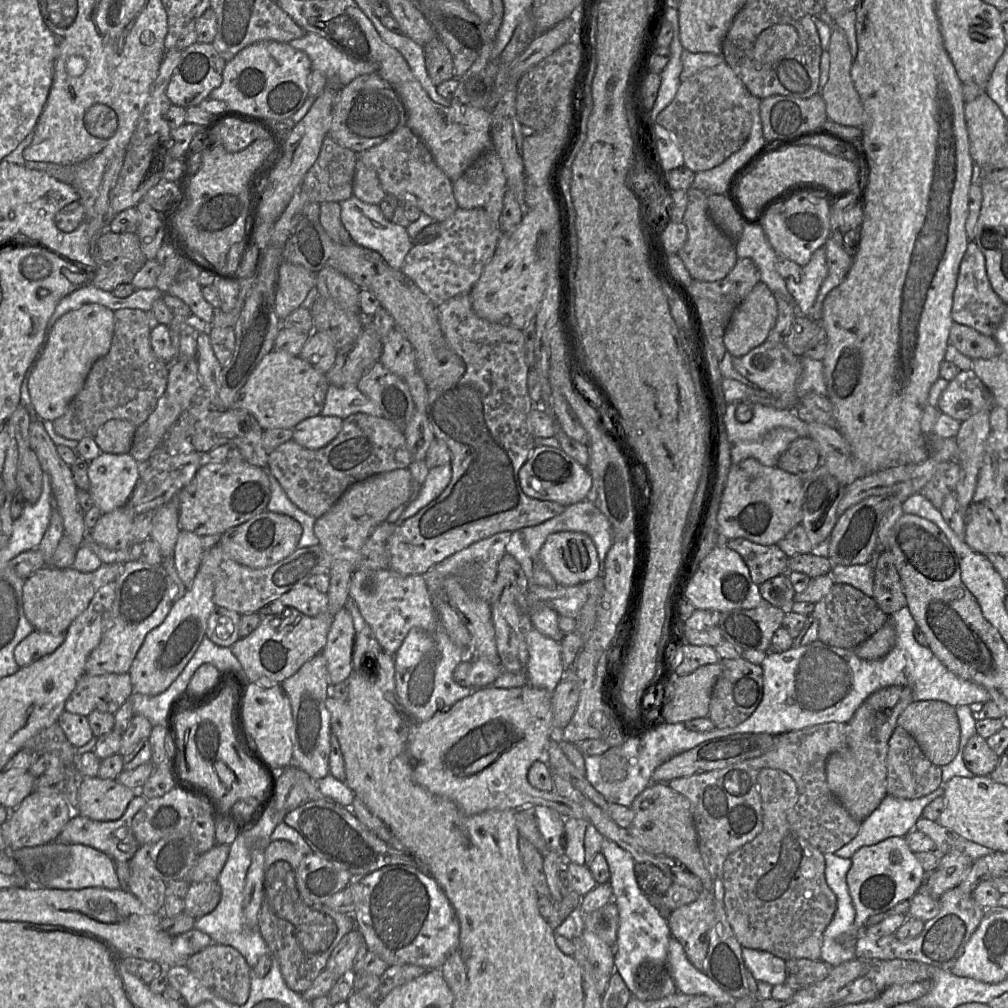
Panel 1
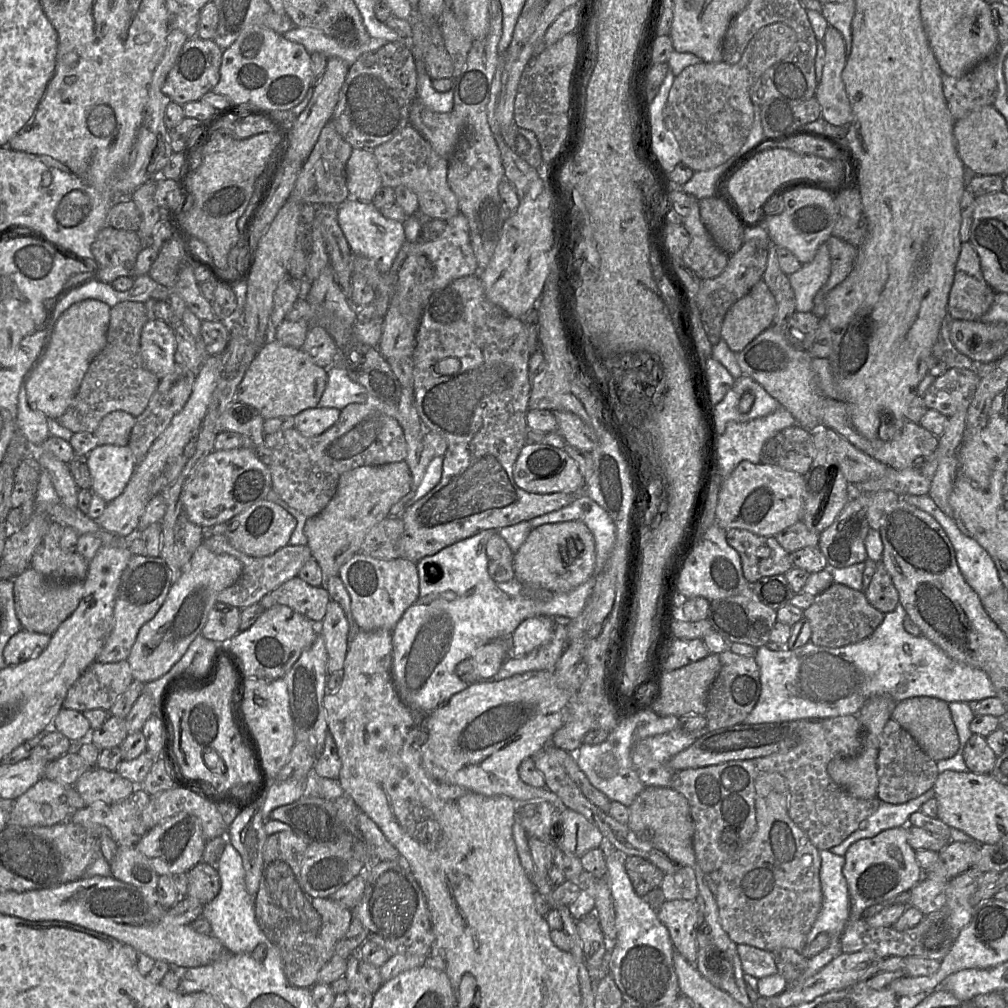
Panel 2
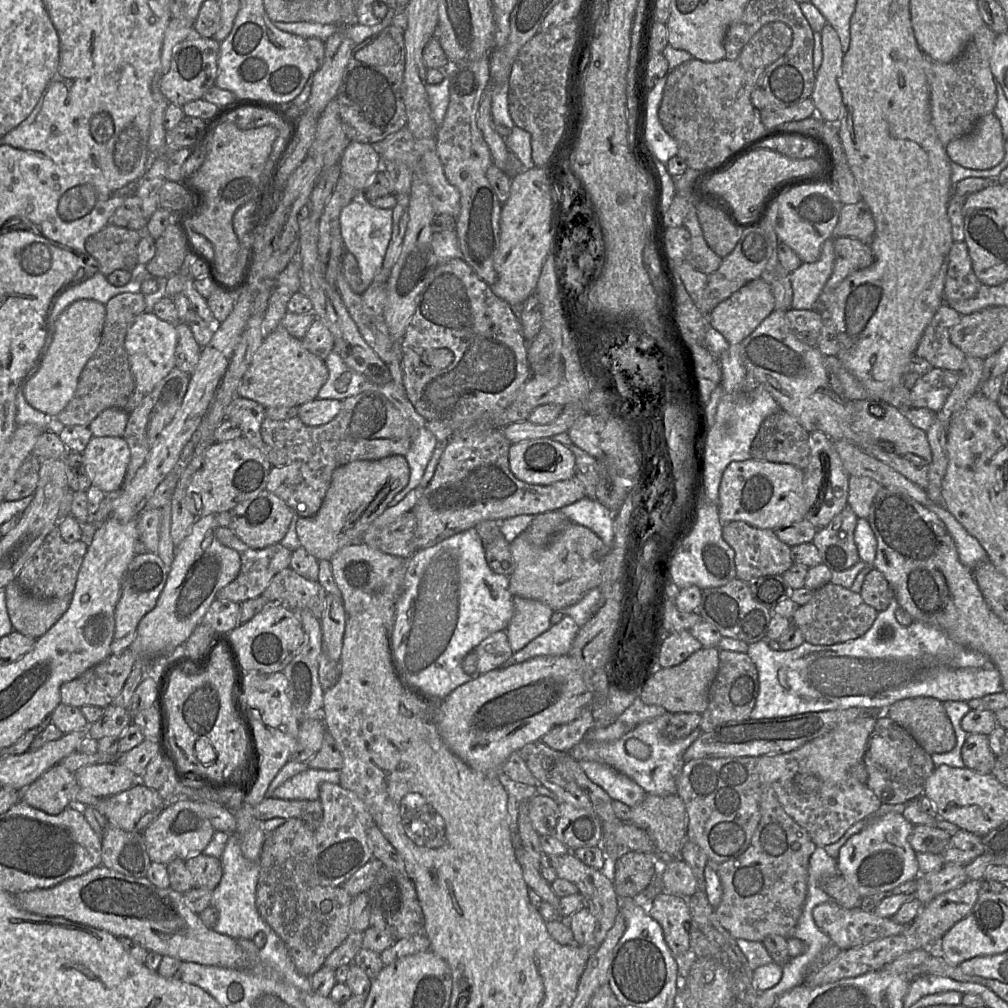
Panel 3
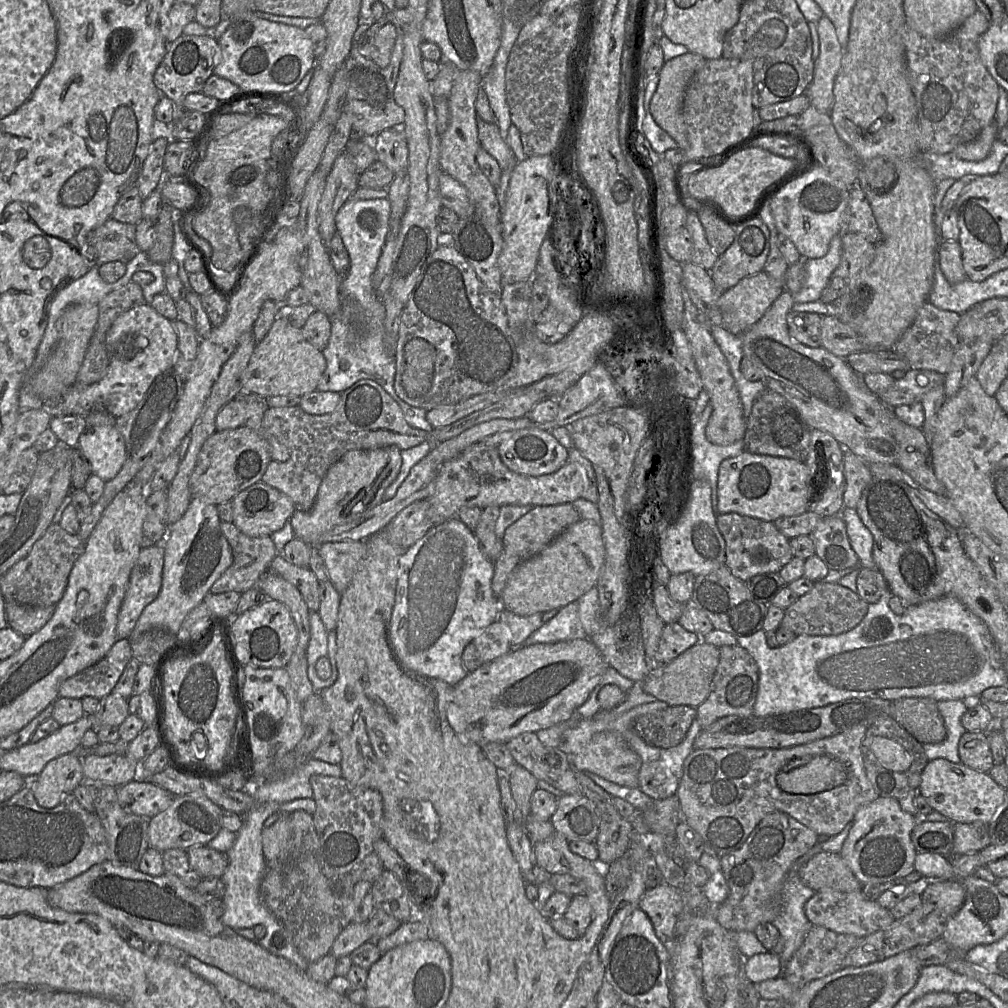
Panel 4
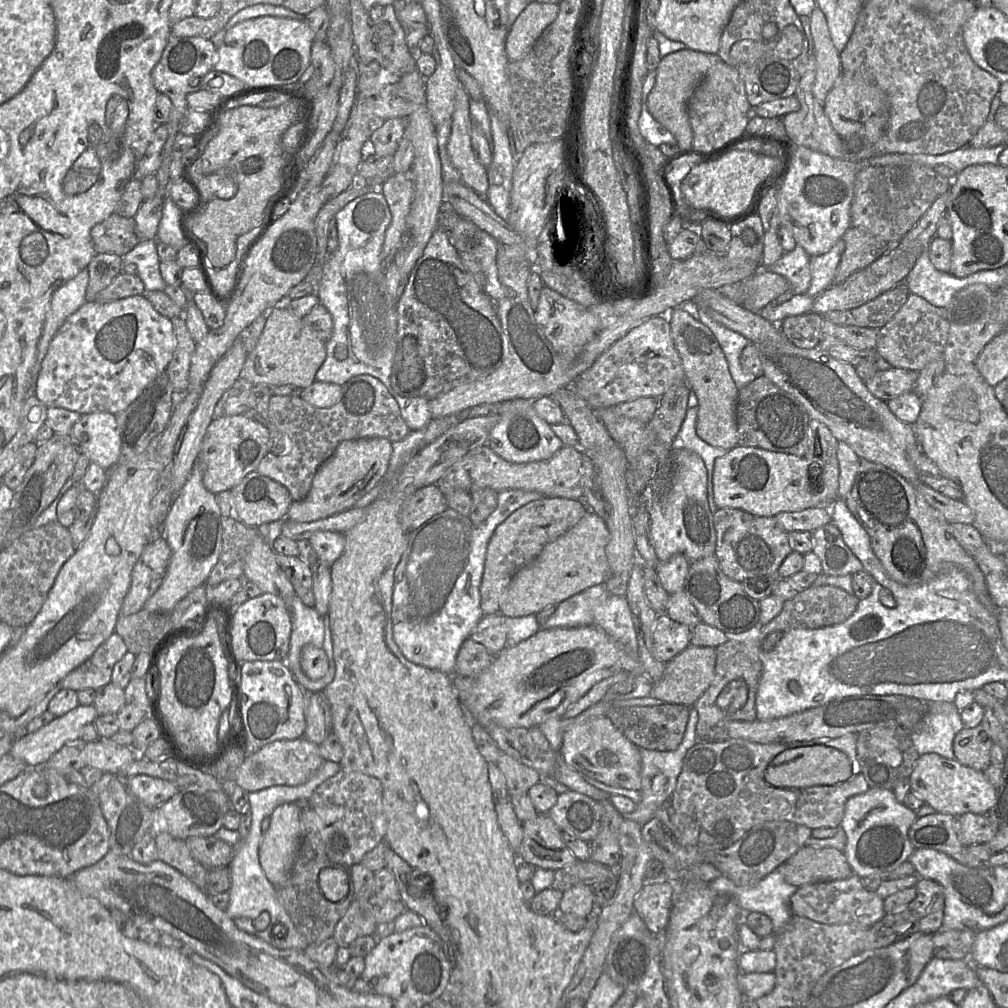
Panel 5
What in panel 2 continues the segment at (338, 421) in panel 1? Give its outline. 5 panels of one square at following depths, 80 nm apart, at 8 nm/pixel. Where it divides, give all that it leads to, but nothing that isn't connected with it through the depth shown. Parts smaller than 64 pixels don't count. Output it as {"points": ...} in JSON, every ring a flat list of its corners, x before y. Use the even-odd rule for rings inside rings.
{"points":[[316,407,306,409,294,417,294,427,306,437,324,433,339,419,340,410,336,408]]}

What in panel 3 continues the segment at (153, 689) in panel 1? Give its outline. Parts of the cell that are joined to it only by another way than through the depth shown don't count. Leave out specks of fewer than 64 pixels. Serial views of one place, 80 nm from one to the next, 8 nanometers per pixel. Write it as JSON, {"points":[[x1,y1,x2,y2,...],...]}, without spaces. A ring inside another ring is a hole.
{"points":[[215,515,198,517,187,537,176,546,165,587,155,607,140,620,135,639,130,646,136,662,168,656,183,644,202,622,208,608,216,599,217,592,239,574,239,554,217,540,215,529]]}

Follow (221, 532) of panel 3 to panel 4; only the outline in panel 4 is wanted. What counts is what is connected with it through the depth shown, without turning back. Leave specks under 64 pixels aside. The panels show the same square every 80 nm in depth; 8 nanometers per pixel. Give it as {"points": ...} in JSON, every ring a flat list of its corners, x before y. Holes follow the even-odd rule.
{"points":[[221,522,221,531,232,549,233,563,213,584,210,593,220,594,235,591,242,594,256,586,259,578,269,570,279,551,270,536,249,537,232,522]]}

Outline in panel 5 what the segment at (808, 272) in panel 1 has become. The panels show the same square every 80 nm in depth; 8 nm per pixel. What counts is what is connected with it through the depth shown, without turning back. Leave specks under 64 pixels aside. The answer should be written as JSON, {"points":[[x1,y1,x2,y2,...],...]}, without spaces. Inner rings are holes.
{"points":[[841,238,827,253,820,256,810,256,811,281,804,294,816,297,832,285,844,249,845,243]]}

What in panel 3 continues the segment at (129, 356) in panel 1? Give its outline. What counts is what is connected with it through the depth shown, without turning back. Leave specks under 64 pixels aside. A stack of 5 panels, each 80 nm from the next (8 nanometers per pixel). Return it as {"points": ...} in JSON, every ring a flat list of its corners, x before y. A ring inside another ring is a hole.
{"points":[[124,292,112,297,105,304,105,307,106,316,99,346,83,368,79,376,77,388,75,390,73,398,57,417,51,418,57,419,64,426,81,425,89,427,90,423,105,409,124,409,129,398,134,393,135,379,131,372,128,355,125,349,125,338,129,327,132,325,136,317,143,313,146,309,144,295,142,292]]}

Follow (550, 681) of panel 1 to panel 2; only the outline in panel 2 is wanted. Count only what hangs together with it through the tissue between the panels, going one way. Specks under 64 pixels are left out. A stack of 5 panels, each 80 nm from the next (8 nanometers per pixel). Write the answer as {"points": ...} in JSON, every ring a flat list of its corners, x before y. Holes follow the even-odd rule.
{"points":[[537,616,522,621,510,636,510,656,521,658,547,644,554,634,554,617]]}

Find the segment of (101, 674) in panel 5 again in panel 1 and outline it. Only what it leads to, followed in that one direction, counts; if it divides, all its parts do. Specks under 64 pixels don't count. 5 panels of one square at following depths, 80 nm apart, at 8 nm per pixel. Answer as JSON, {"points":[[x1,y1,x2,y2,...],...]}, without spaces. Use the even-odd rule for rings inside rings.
{"points":[[84,673,65,703,65,710,88,716,93,711,114,714,134,693,129,673]]}

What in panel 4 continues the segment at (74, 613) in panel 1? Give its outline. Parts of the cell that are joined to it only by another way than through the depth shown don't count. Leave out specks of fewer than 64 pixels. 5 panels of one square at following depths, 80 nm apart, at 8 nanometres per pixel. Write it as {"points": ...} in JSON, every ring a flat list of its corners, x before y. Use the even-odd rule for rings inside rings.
{"points":[[15,602,5,603,8,626,28,637,39,631,53,616,55,606,30,607]]}

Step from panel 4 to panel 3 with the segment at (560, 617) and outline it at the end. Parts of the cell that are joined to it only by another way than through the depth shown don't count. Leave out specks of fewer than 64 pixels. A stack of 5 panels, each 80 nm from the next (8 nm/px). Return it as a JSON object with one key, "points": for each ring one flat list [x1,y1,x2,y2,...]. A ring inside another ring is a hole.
{"points":[[568,615,512,654,502,667,522,663,538,656,561,656,568,654,579,631,579,626]]}

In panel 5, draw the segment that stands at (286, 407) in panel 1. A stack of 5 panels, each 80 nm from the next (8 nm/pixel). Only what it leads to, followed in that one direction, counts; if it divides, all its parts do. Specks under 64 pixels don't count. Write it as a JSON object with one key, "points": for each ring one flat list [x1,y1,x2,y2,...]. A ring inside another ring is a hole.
{"points":[[273,307,267,317,263,332,255,348,248,353,243,365,241,377,252,385,265,384,270,387,292,384,301,389,310,386,316,380,316,373,326,358,326,343,320,340,305,318,293,314,286,307]]}

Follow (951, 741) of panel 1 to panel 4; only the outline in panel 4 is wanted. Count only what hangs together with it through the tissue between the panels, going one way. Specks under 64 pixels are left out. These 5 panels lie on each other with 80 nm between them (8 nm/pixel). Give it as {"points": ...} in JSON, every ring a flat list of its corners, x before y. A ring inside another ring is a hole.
{"points":[[933,699,897,700,894,702,892,718,921,744,936,744,946,738,946,727,937,702]]}

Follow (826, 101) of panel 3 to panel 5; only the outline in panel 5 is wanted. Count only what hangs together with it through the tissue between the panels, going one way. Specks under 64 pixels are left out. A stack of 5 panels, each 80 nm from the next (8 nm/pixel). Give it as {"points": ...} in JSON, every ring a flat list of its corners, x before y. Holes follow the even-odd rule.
{"points":[[816,6,809,18,816,56,813,94,823,104,828,92,842,73,840,53,833,44,828,23,822,10]]}

